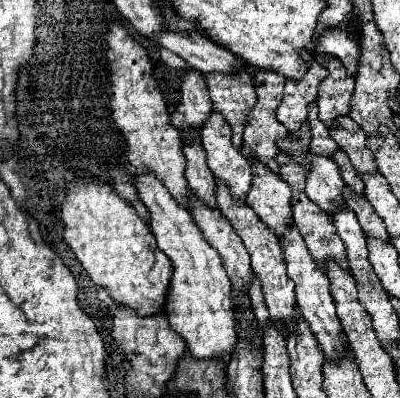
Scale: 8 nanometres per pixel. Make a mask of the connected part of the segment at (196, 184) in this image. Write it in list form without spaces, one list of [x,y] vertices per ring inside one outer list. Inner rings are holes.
[[[197,137],[191,145],[183,145],[183,153],[187,157],[187,169],[185,177],[189,183],[189,189],[197,195],[199,201],[203,201],[209,209],[219,209],[215,199],[215,179],[207,167],[205,151],[201,147],[201,139]]]

